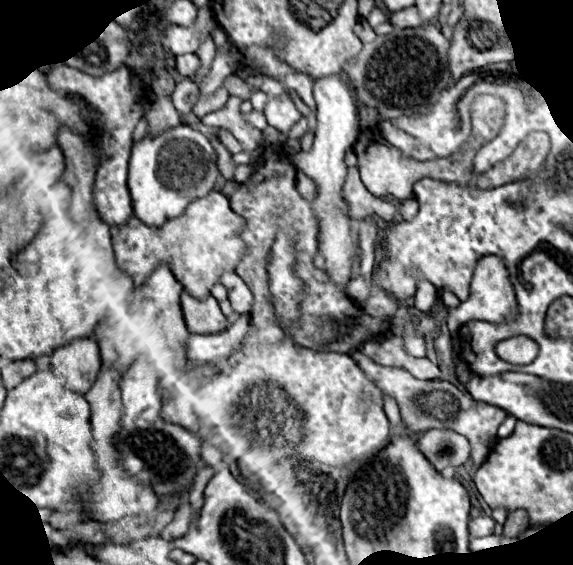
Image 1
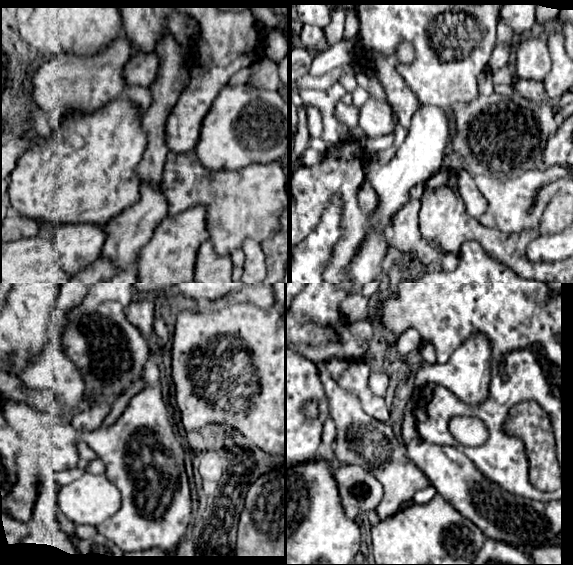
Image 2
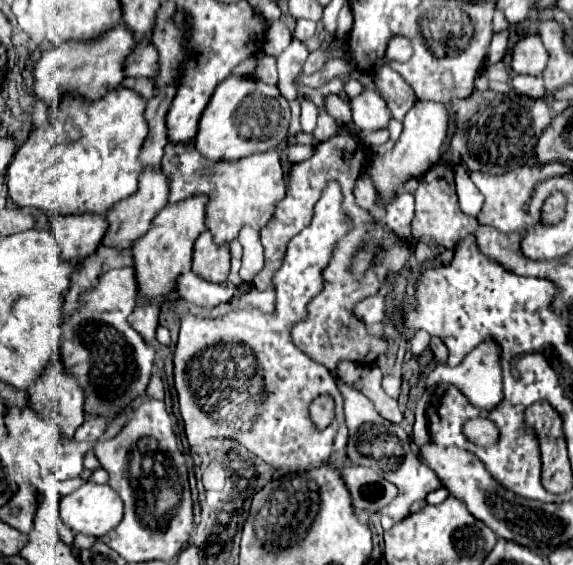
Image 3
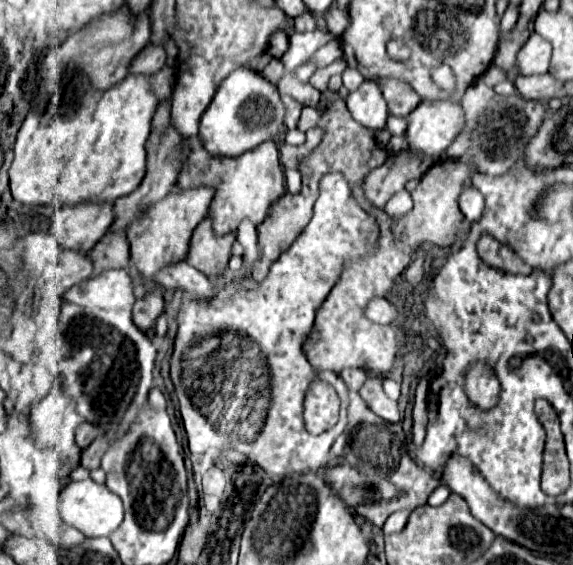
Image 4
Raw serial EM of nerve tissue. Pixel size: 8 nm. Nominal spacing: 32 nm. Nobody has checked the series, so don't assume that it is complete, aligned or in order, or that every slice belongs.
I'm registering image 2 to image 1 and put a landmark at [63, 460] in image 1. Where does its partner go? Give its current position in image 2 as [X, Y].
[18, 310]

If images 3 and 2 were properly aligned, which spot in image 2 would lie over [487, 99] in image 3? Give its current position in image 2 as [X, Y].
[492, 103]

